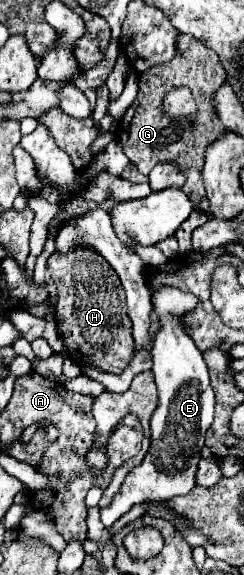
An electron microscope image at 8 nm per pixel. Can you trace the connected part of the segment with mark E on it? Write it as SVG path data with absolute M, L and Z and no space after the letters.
M155 286L151 288L151 302L159 316L159 330L151 348L153 374L159 390L159 408L151 418L151 448L143 462L127 474L109 508L101 510L103 524L113 524L133 504L187 494L195 486L195 468L205 446L205 432L213 422L215 400L207 364L183 324L183 318L199 306L199 298L175 286Z

